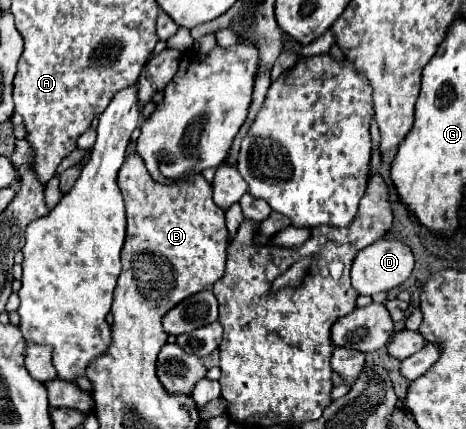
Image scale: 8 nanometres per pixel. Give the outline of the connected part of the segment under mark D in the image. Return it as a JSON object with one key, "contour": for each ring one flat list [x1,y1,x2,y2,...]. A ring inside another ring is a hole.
{"contour":[[380,238,356,254,350,272,352,286,358,290,358,294,368,294,368,296,376,292,388,292,400,286,410,276,412,268,414,268,414,256,404,242,396,238]]}

